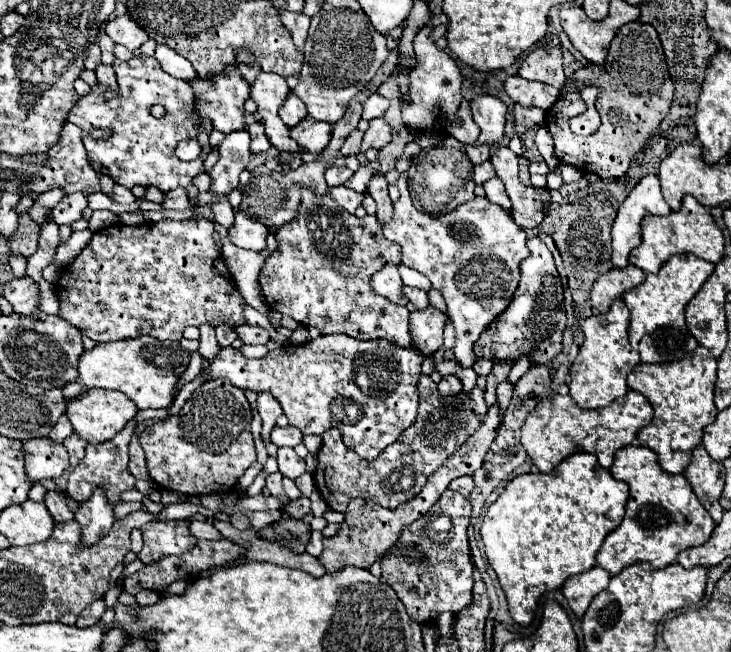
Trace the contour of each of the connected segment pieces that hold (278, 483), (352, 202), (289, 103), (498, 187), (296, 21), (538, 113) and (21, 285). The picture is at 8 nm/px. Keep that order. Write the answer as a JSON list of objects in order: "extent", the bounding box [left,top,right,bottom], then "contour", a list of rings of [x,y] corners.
[{"extent":[266,472,290,510],"contour":[[[278,472],[268,476],[268,480],[266,480],[266,488],[270,490],[270,494],[272,494],[274,498],[278,498],[278,500],[280,500],[282,510],[284,510],[284,506],[286,506],[290,500],[286,498],[286,492],[284,492],[284,488],[282,488],[282,476],[280,476]]]},{"extent":[330,186,364,212],"contour":[[[348,186],[330,188],[330,194],[332,194],[332,196],[336,198],[336,202],[338,202],[344,210],[348,210],[348,212],[354,212],[354,210],[362,204],[362,200],[364,200],[364,194],[354,192],[354,190],[348,188]]]},{"extent":[280,94,308,128],"contour":[[[290,94],[288,100],[284,102],[284,106],[280,108],[280,118],[282,118],[282,122],[284,122],[288,128],[292,128],[292,126],[296,126],[300,120],[304,120],[306,116],[308,116],[306,104],[304,104],[298,96]]]},{"extent":[484,176,512,212],"contour":[[[494,176],[492,180],[488,180],[488,182],[484,184],[484,190],[486,190],[486,198],[488,198],[490,202],[494,202],[494,204],[498,204],[500,208],[504,208],[506,212],[510,212],[512,202],[510,202],[510,198],[508,198],[508,194],[506,194],[506,190],[504,190],[504,184],[502,184],[502,180],[500,180],[498,176]]]},{"extent":[280,12,310,52],"contour":[[[280,12],[280,20],[284,22],[284,26],[288,28],[288,32],[292,34],[294,46],[302,52],[304,50],[304,42],[308,36],[308,26],[310,26],[310,18],[304,14],[294,14],[294,12]]]},{"extent":[514,104,544,136],"contour":[[[518,104],[514,106],[514,126],[516,126],[516,134],[524,136],[530,128],[534,126],[542,126],[544,124],[544,110],[540,108],[520,108]]]},{"extent":[2,278,38,316],"contour":[[[14,278],[4,284],[2,296],[12,304],[12,310],[20,316],[30,316],[38,304],[38,286],[30,278]]]}]

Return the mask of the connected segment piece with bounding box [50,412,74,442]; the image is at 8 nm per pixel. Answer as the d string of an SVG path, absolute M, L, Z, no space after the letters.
M64 412L64 414L58 418L58 422L54 424L54 428L52 428L52 432L50 432L50 438L56 440L56 442L64 442L72 432L74 432L74 428L72 428L66 412Z

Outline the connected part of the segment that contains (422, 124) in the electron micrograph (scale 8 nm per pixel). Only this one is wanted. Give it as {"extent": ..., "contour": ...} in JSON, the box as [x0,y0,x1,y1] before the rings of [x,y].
{"extent":[402,26,462,131],"contour":[[[430,26],[422,28],[414,38],[414,50],[420,60],[420,66],[414,68],[410,76],[412,104],[404,104],[404,113],[402,113],[405,126],[417,131],[433,128],[435,124],[444,124],[446,120],[456,120],[456,110],[462,102],[460,70],[446,52],[436,48],[436,44],[430,40],[430,30],[432,30]]]}

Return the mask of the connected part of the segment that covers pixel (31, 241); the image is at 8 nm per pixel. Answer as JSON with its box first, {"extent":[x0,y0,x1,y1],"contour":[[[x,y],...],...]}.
{"extent":[8,213,40,256],"contour":[[[22,213],[19,215],[18,230],[14,232],[14,236],[8,240],[8,246],[14,254],[18,256],[32,256],[36,252],[36,246],[38,246],[38,234],[40,234],[40,226],[36,222],[32,222],[28,213]]]}

